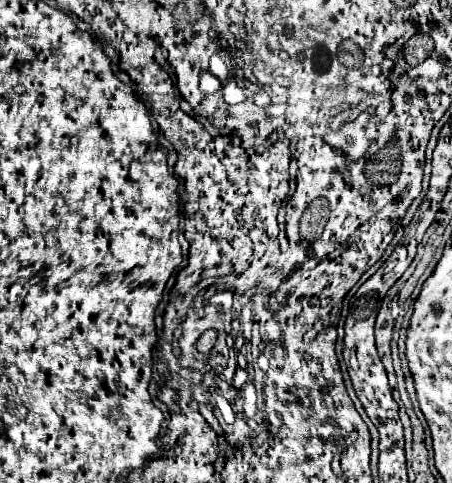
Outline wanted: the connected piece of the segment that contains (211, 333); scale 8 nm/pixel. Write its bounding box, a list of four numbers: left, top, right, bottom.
[197,329,217,356]

